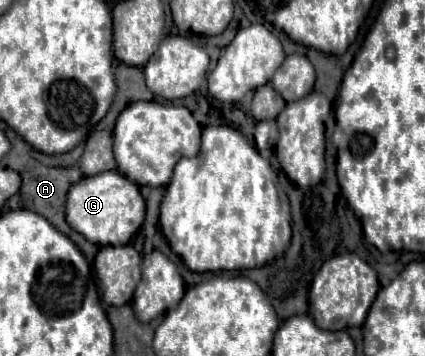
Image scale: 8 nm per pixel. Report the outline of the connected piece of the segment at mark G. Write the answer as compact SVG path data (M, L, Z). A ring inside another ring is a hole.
M116 170L86 176L68 190L66 198L66 220L86 240L100 246L124 246L141 228L146 212L146 202L134 182Z

